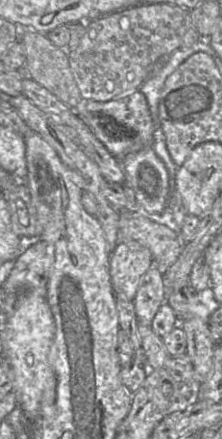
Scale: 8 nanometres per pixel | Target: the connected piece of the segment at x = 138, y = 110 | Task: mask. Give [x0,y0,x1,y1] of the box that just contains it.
[74,89,155,160]

